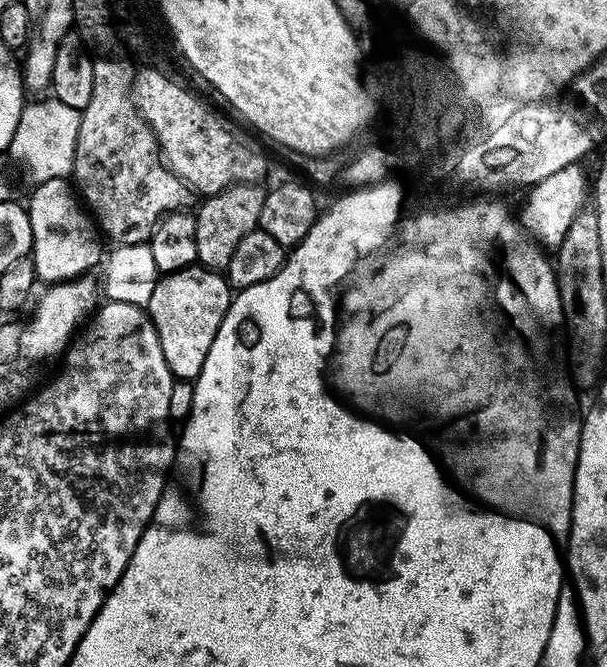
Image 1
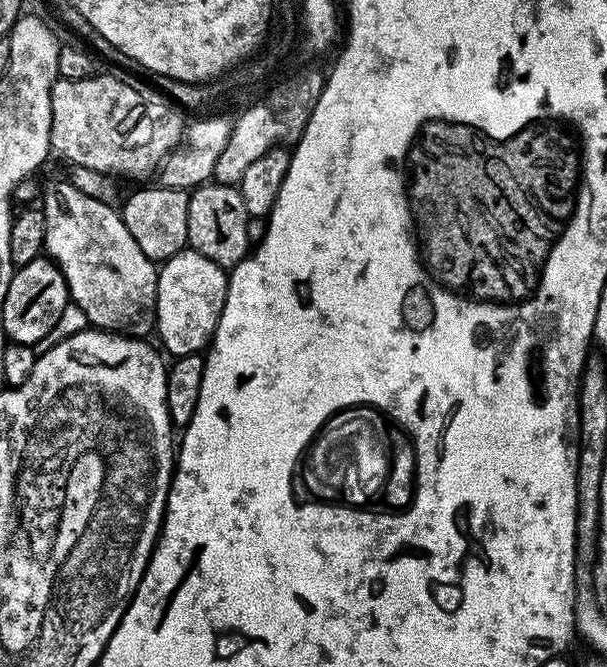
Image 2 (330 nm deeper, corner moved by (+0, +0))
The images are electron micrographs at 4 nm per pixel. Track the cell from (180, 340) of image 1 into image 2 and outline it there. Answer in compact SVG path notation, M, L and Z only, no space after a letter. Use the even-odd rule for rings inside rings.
M191 250L174 254L169 260L163 261L159 265L156 277L156 322L154 332L155 335L160 335L160 340L164 343L165 348L163 348L163 351L169 357L195 356L203 353L211 345L212 336L216 332L226 302L228 278L229 273L225 269L218 267L214 262L210 262L210 258Z

